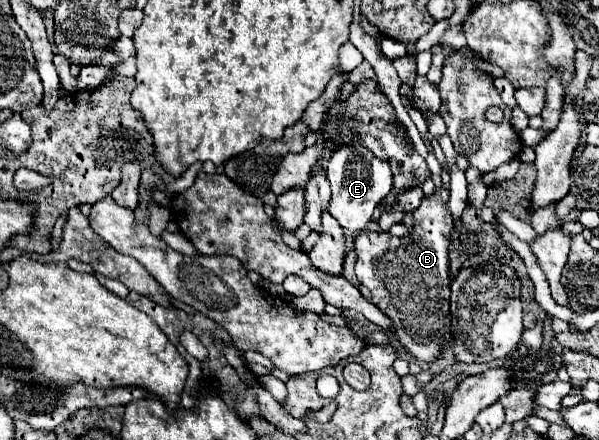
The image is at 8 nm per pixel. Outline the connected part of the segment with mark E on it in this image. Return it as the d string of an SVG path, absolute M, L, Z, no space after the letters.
M340 147L330 157L330 163L326 165L326 175L332 185L332 199L328 205L328 213L340 223L340 227L344 227L350 233L366 229L366 223L370 221L378 201L392 187L388 163L380 163L380 159L374 159L370 151L362 151L362 147Z

